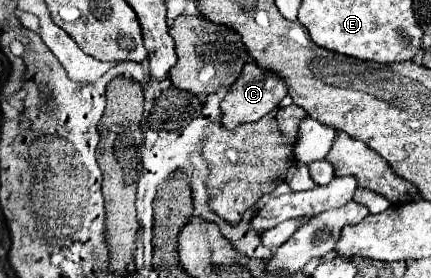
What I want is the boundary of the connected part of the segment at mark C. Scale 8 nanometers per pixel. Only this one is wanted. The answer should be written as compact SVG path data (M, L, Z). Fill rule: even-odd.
M251 61L243 67L239 79L229 87L227 95L221 101L221 113L223 113L221 123L227 129L235 129L239 123L259 121L263 115L267 115L271 109L275 109L285 95L287 95L287 85L279 77L275 77L275 73L263 71Z

